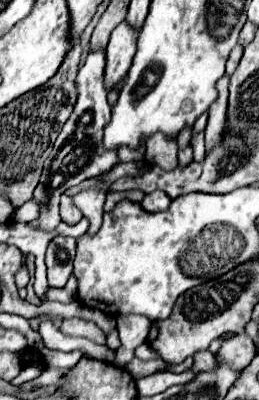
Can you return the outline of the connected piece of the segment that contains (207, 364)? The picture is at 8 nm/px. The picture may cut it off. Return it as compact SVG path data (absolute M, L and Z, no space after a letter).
M204 350L200 354L194 354L194 364L188 368L192 374L198 374L200 370L212 370L214 368L214 354L210 350Z

